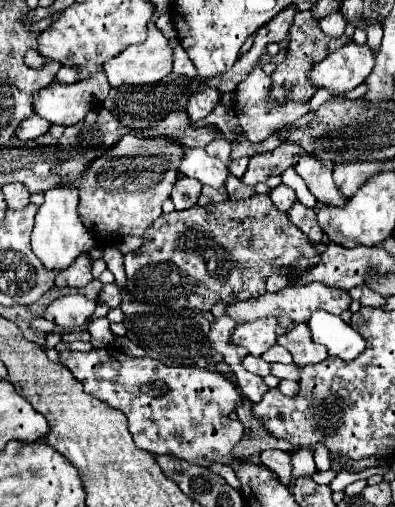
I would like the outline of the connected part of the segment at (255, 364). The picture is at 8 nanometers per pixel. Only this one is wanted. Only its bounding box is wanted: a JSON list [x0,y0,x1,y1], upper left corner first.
[243,354,271,376]

